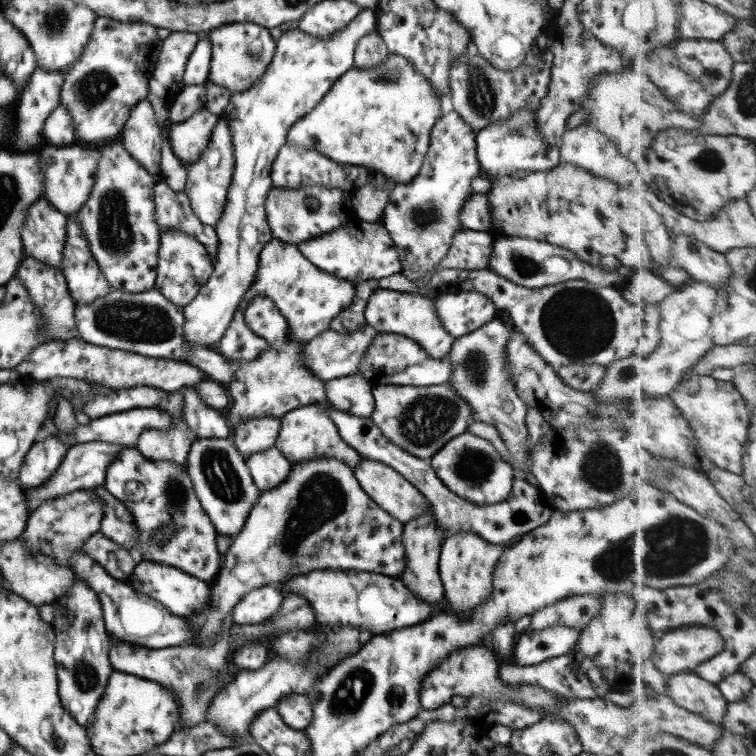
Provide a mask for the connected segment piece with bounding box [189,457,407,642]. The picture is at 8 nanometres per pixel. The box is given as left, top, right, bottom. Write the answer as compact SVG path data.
M336 457L298 461L290 475L279 486L262 493L252 507L246 524L225 553L224 566L210 585L208 612L189 617L193 632L197 632L198 641L210 637L210 641L216 642L222 633L224 618L247 592L270 583L284 583L290 575L314 569L350 569L400 578L407 564L402 536L401 522L364 493L351 466Z

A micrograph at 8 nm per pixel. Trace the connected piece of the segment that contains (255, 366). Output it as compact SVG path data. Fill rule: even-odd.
M256 296L245 306L245 325L256 335L268 341L269 350L260 353L257 360L244 361L235 371L232 383L226 386L231 404L225 411L231 428L239 422L260 417L281 418L284 414L308 404L318 404L327 399L325 381L313 374L305 362L305 342L294 341L286 317L266 296Z

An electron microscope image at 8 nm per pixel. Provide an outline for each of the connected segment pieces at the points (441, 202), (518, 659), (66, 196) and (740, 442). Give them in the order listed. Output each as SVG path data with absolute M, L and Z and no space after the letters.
M450 111L438 118L438 122L430 132L429 150L418 174L406 183L397 183L388 192L386 208L380 222L388 229L390 237L398 250L398 256L402 263L402 272L418 287L418 294L428 296L429 286L424 284L426 271L434 269L438 262L446 256L453 241L453 236L462 230L460 212L464 208L468 196L475 192L472 190L472 178L485 176L477 159L477 142L475 132L456 111Z
M570 626L529 631L516 639L511 662L525 667L562 656L576 649L581 632Z
M75 143L67 147L43 146L38 154L44 172L43 197L63 215L78 212L94 187L99 150L87 150L80 143Z
M691 376L677 387L672 398L695 429L703 454L712 457L716 466L743 475L753 414L747 398L740 393L735 383L717 380L712 376Z

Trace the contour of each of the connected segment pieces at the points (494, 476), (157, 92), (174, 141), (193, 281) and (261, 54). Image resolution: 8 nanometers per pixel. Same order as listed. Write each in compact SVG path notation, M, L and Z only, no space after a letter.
M467 431L444 444L432 456L431 464L447 490L474 505L491 505L507 500L515 482L510 461L503 458L489 440Z
M172 31L162 41L159 59L149 78L149 91L170 110L176 96L185 87L183 76L189 56L200 36L186 31Z
M203 107L188 120L174 122L169 134L174 155L183 163L196 162L208 147L212 130L218 120L216 114Z
M162 230L158 252L157 277L153 287L172 303L185 307L210 278L214 271L215 258L209 256L204 244L180 230Z
M244 21L226 23L211 29L204 37L210 38L212 44L212 61L210 61L208 78L214 84L224 86L232 93L250 89L250 85L256 83L260 75L264 75L276 53L277 42L270 34L270 29L259 24Z

